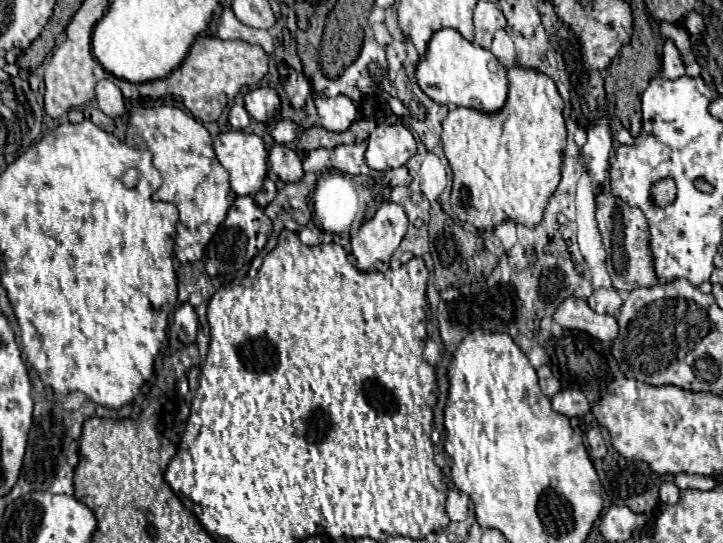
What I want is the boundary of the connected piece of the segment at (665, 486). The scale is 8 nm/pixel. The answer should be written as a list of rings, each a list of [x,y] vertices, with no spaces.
[[[663,481],[661,483],[661,493],[659,493],[663,503],[677,503],[679,499],[679,489],[671,483],[671,481]]]

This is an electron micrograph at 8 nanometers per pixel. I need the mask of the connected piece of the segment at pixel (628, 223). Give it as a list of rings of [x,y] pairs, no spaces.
[[[601,193],[595,197],[597,205],[597,225],[603,237],[603,247],[607,253],[607,271],[613,287],[619,293],[629,293],[637,287],[653,287],[657,277],[653,275],[653,259],[649,255],[649,233],[645,231],[645,215],[639,207],[627,207],[621,199],[611,193]]]

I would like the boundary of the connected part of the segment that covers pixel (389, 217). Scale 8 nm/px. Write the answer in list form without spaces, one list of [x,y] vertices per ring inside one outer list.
[[[383,201],[377,213],[351,235],[351,253],[361,271],[375,261],[389,263],[407,231],[405,209],[393,201]]]

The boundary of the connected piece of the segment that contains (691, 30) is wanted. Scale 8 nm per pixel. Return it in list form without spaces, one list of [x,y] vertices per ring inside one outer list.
[[[695,11],[687,13],[687,17],[685,17],[685,29],[687,29],[687,33],[689,33],[691,37],[701,37],[703,31],[705,31],[705,21],[703,21],[703,17],[701,17],[699,13],[695,13]]]

